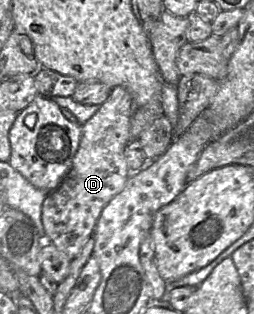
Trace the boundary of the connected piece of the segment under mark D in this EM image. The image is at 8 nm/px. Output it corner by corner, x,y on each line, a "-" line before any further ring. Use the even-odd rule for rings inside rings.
126,88
111,89
98,111
81,125
81,139
71,167
60,185
43,201
41,218
45,234
71,261
94,234
104,207
123,190
130,176
125,152
131,141
131,104
132,96

